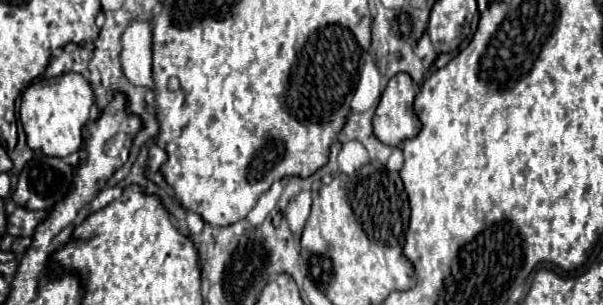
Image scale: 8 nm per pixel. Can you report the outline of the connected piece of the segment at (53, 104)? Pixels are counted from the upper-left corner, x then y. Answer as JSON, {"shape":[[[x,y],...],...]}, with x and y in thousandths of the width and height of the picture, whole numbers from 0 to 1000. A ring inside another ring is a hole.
{"shape":[[[106,239],[83,259],[66,259],[53,272],[33,344],[33,397],[53,489],[70,489],[80,515],[113,515],[136,475],[136,416],[149,390],[149,351],[159,318],[149,272],[133,239]]]}

